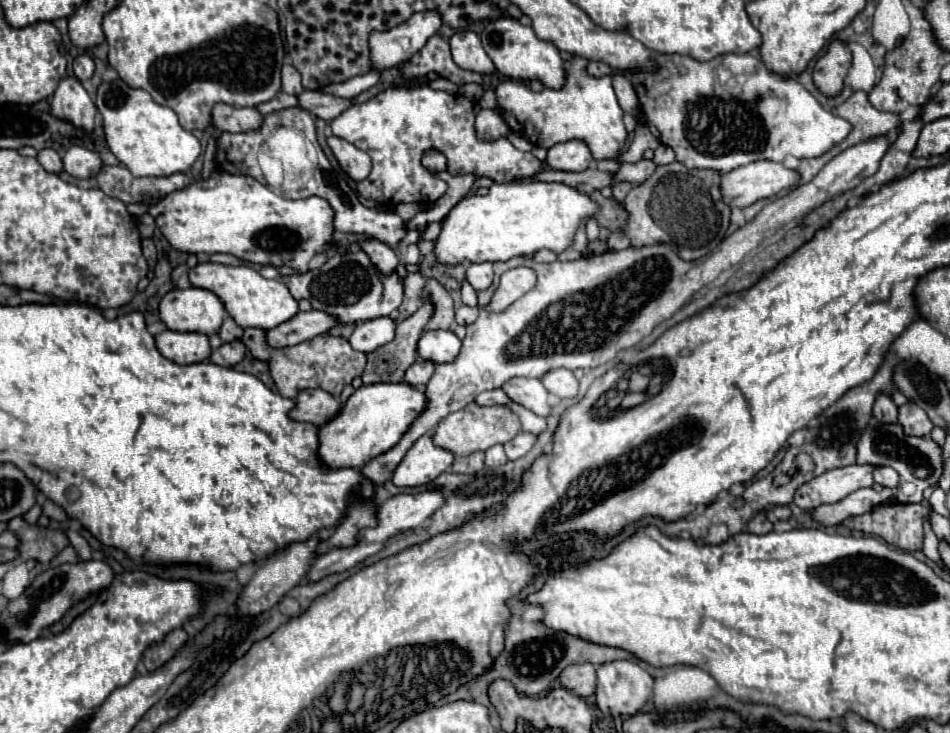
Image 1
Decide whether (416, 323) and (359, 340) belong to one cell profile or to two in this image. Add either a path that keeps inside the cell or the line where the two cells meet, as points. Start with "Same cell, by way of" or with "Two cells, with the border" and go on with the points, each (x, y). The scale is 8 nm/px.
Two cells, with the border (366, 354), (375, 351), (378, 347), (394, 339), (397, 322)

